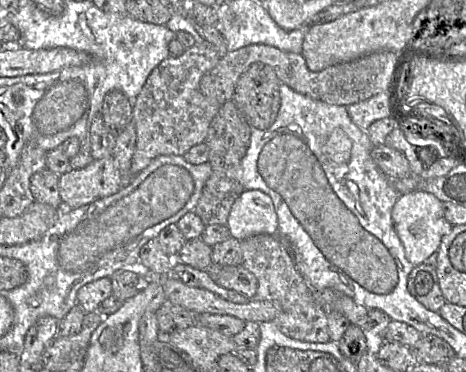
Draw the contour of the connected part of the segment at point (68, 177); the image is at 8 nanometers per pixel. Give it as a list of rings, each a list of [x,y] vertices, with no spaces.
[[[113,156],[93,160],[84,168],[60,175],[58,189],[66,207],[79,208],[116,194],[120,190],[120,171]]]

